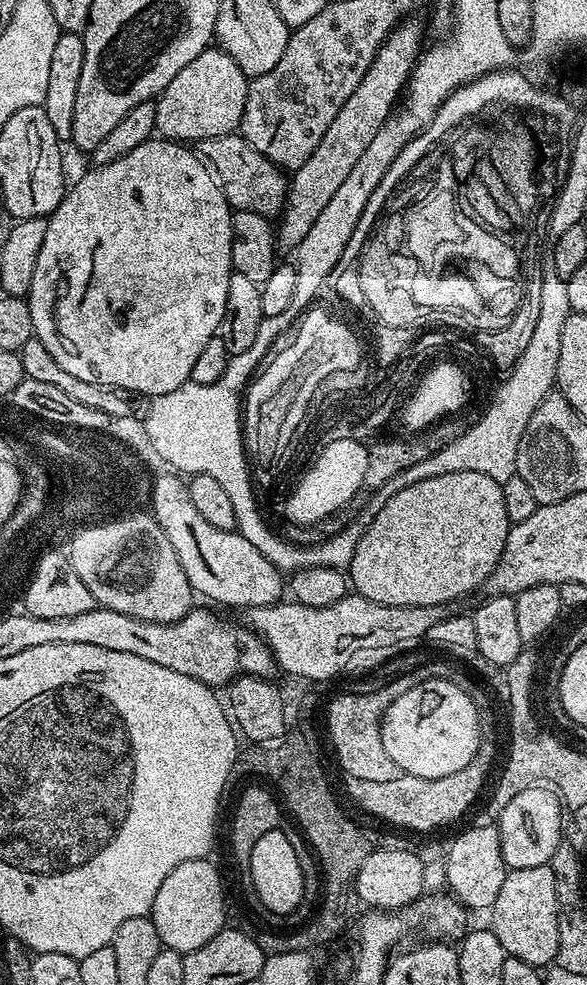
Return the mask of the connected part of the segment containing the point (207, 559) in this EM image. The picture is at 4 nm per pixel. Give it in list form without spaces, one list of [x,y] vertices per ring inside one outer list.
[[[164,470],[164,473],[162,473],[160,477],[157,475],[155,479],[151,481],[150,500],[152,500],[152,505],[150,505],[150,511],[152,515],[155,516],[158,526],[162,526],[162,530],[166,530],[166,538],[170,538],[170,546],[174,546],[174,554],[178,554],[178,562],[182,562],[182,570],[186,570],[186,578],[190,582],[193,593],[200,595],[201,592],[206,599],[213,600],[213,602],[208,601],[213,605],[225,604],[228,608],[240,608],[239,610],[257,608],[258,606],[270,606],[271,604],[277,603],[277,601],[283,597],[280,595],[282,595],[283,592],[285,595],[286,592],[285,581],[284,584],[280,581],[280,576],[282,577],[281,569],[274,567],[263,554],[258,550],[254,550],[253,544],[246,538],[242,538],[239,532],[235,530],[227,532],[226,530],[218,530],[218,526],[210,526],[210,522],[206,522],[206,518],[202,518],[202,514],[198,514],[198,510],[194,510],[194,502],[190,502],[190,498],[188,497],[188,484],[179,479],[183,480],[175,471]]]

